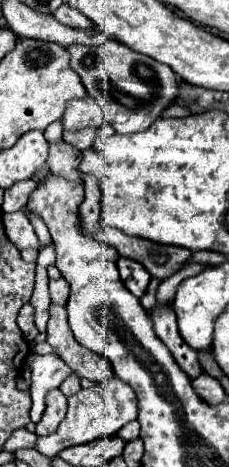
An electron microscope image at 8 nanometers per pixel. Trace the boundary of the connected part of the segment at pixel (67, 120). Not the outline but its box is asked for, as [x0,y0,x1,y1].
[61,97,105,131]

